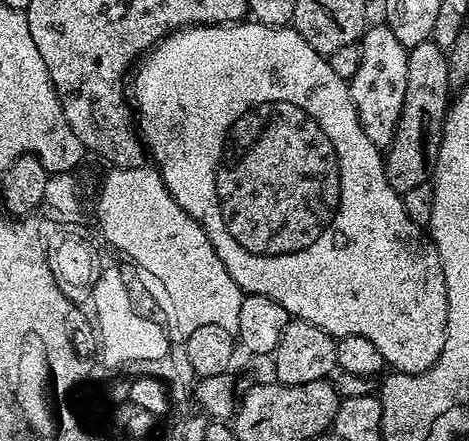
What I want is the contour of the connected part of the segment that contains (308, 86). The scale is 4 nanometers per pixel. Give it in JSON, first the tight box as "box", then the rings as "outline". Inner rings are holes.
{"box":[133,22,447,374],"outline":[[[254,22],[200,24],[180,28],[160,40],[138,61],[133,80],[134,76],[133,104],[137,109],[137,128],[150,159],[151,156],[155,159],[152,160],[154,167],[158,168],[177,204],[202,224],[223,262],[224,271],[233,274],[233,281],[244,293],[273,298],[273,302],[285,306],[288,317],[313,322],[313,326],[324,328],[333,337],[369,338],[369,342],[381,350],[384,365],[395,372],[421,374],[441,358],[447,337],[447,291],[441,258],[430,235],[425,234],[420,225],[414,224],[409,214],[405,214],[402,195],[389,186],[383,165],[384,153],[373,146],[365,130],[361,130],[348,81],[333,74],[328,57],[313,50],[313,46],[309,46],[309,42],[305,42],[305,38],[301,38],[301,34],[291,26],[271,28],[268,24]]]}

